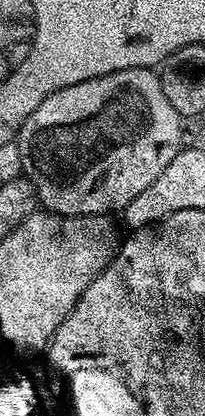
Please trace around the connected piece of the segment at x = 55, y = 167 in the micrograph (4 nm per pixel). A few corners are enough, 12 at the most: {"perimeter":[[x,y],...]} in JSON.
{"perimeter":[[155,69],[62,88],[20,169],[65,216],[123,211],[182,149]]}

